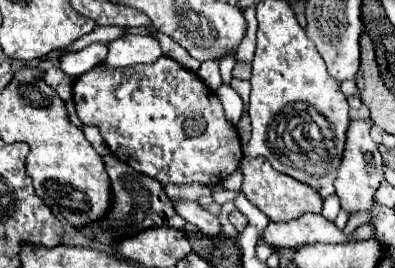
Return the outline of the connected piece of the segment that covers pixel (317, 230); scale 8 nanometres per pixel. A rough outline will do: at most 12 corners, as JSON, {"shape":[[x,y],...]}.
{"shape":[[320,214],[270,222],[264,240],[274,248],[368,240],[370,224],[346,236]]}

